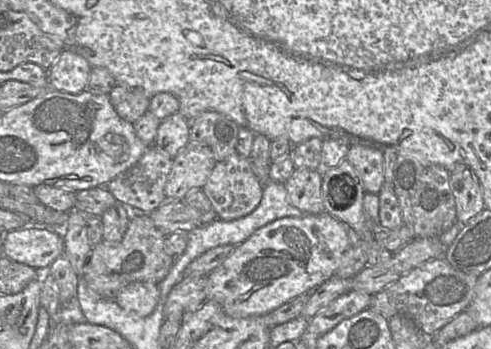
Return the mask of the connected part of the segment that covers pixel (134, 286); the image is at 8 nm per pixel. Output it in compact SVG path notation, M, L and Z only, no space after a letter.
M133 282L122 288L114 300L122 309L143 318L154 311L159 301L159 289L156 284Z

